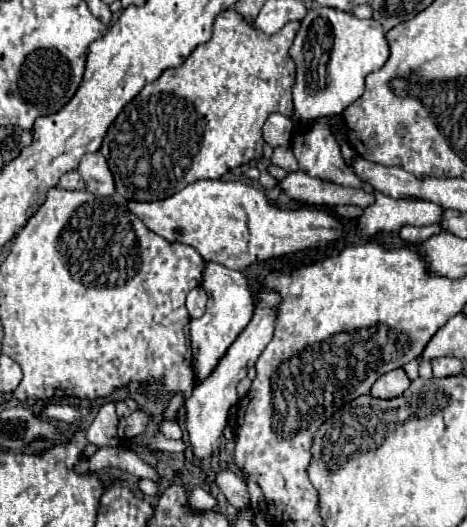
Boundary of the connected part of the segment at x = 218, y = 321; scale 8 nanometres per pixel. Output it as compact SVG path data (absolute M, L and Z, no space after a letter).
M206 263L202 277L202 289L208 293L208 307L200 319L190 319L190 347L192 347L192 369L196 383L204 381L218 361L224 357L228 347L236 341L240 331L250 323L254 313L254 299L242 271L232 271L220 263Z

